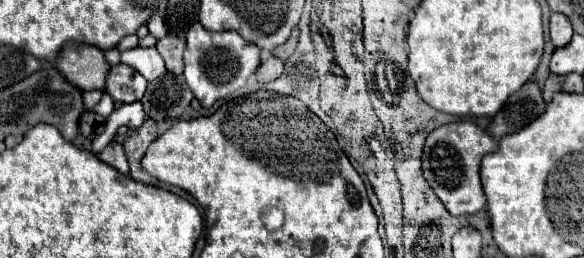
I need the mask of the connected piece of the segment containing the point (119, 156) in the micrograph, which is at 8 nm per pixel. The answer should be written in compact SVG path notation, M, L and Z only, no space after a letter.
M111 142L111 144L99 154L99 158L101 158L105 164L113 166L115 170L119 170L121 174L129 174L129 164L127 164L127 158L125 158L123 146L121 146L119 142Z

